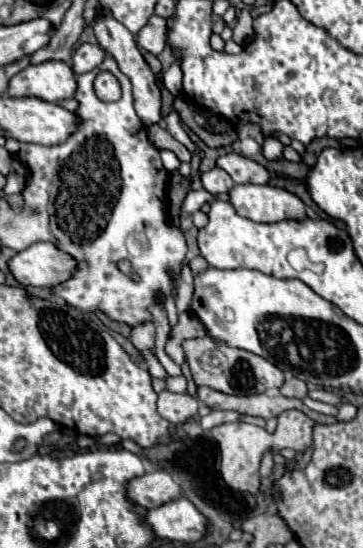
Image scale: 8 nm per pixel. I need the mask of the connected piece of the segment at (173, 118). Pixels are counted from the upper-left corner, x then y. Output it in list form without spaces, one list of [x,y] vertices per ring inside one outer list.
[[[172,111],[164,120],[166,120],[166,126],[168,126],[168,132],[170,132],[178,142],[182,142],[182,144],[194,154],[194,152],[198,150],[198,146],[196,146],[196,144],[190,140],[190,136],[180,128],[181,120],[179,114],[176,111]]]

